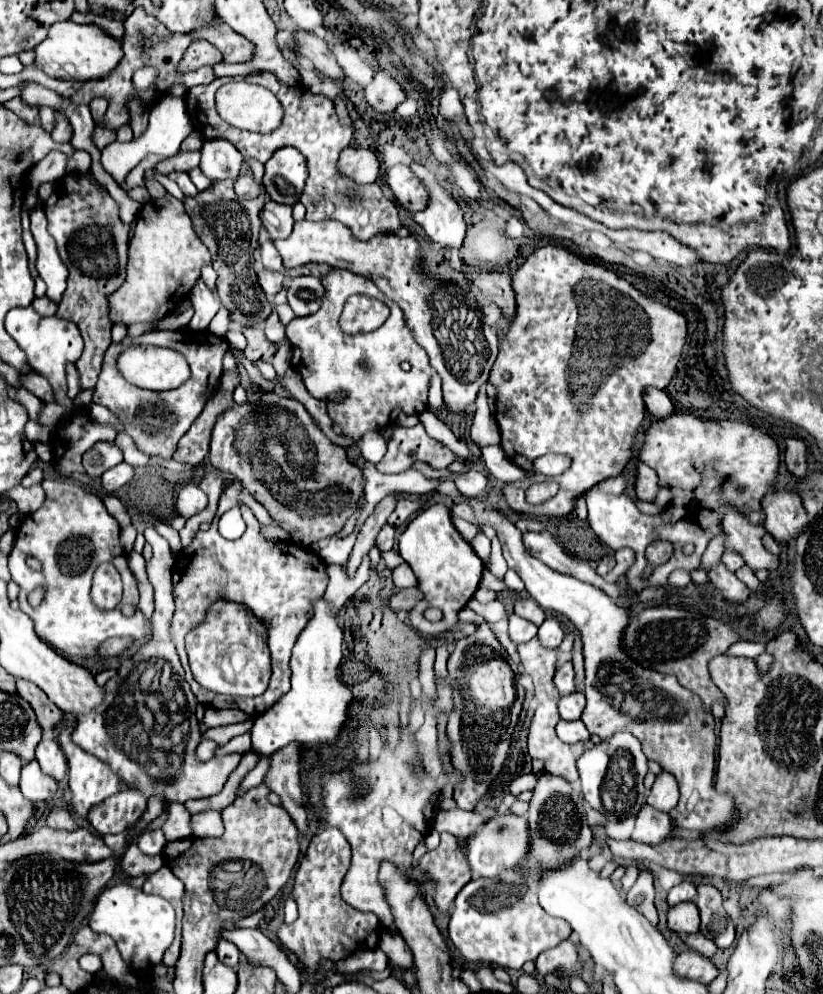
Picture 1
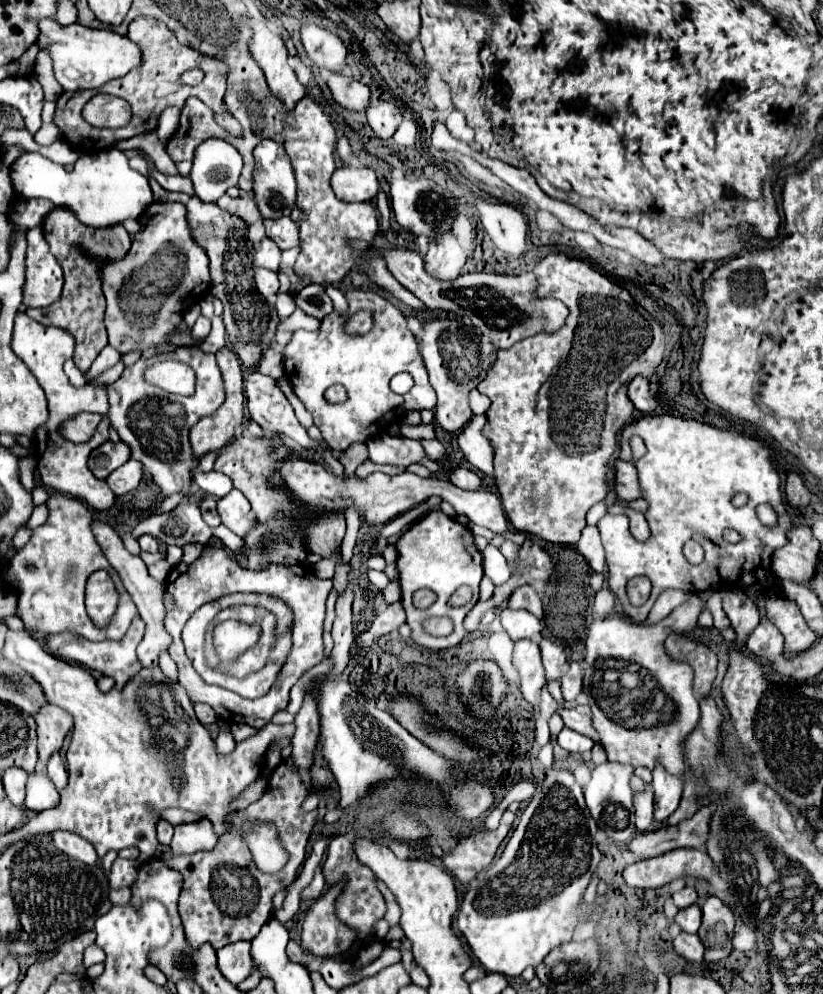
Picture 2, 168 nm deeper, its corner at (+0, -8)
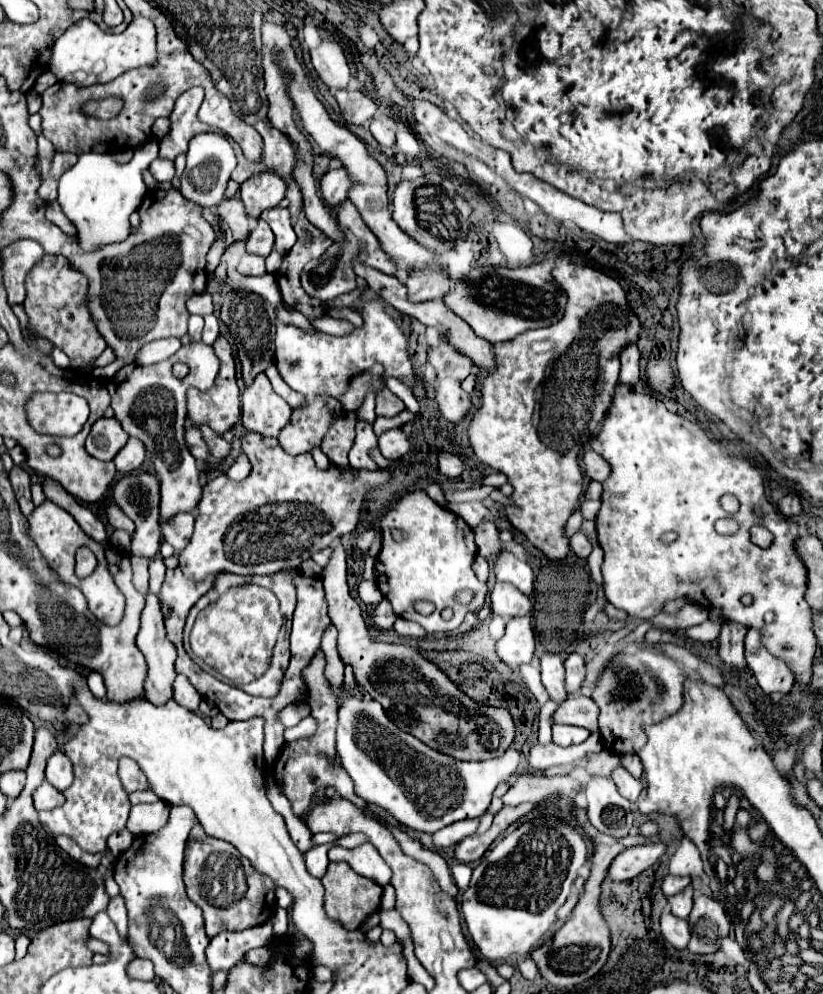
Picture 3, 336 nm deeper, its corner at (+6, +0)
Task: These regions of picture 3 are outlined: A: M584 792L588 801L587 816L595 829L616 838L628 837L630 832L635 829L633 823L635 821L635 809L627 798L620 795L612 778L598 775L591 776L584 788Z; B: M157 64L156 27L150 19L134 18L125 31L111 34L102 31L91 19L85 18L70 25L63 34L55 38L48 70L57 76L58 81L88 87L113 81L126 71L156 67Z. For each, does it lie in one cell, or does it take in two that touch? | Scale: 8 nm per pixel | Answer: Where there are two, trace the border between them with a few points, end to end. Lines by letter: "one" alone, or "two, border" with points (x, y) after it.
A: one
B: one

